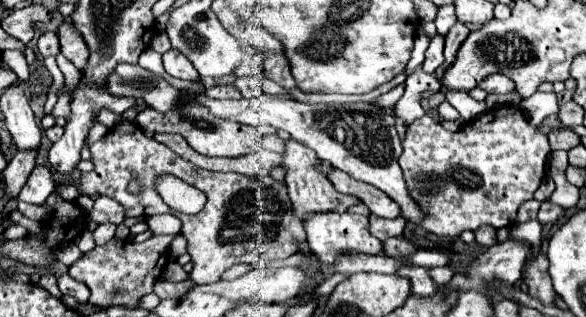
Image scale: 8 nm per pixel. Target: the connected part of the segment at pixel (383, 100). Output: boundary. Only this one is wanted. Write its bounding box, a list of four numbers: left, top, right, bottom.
[378,84,404,108]

